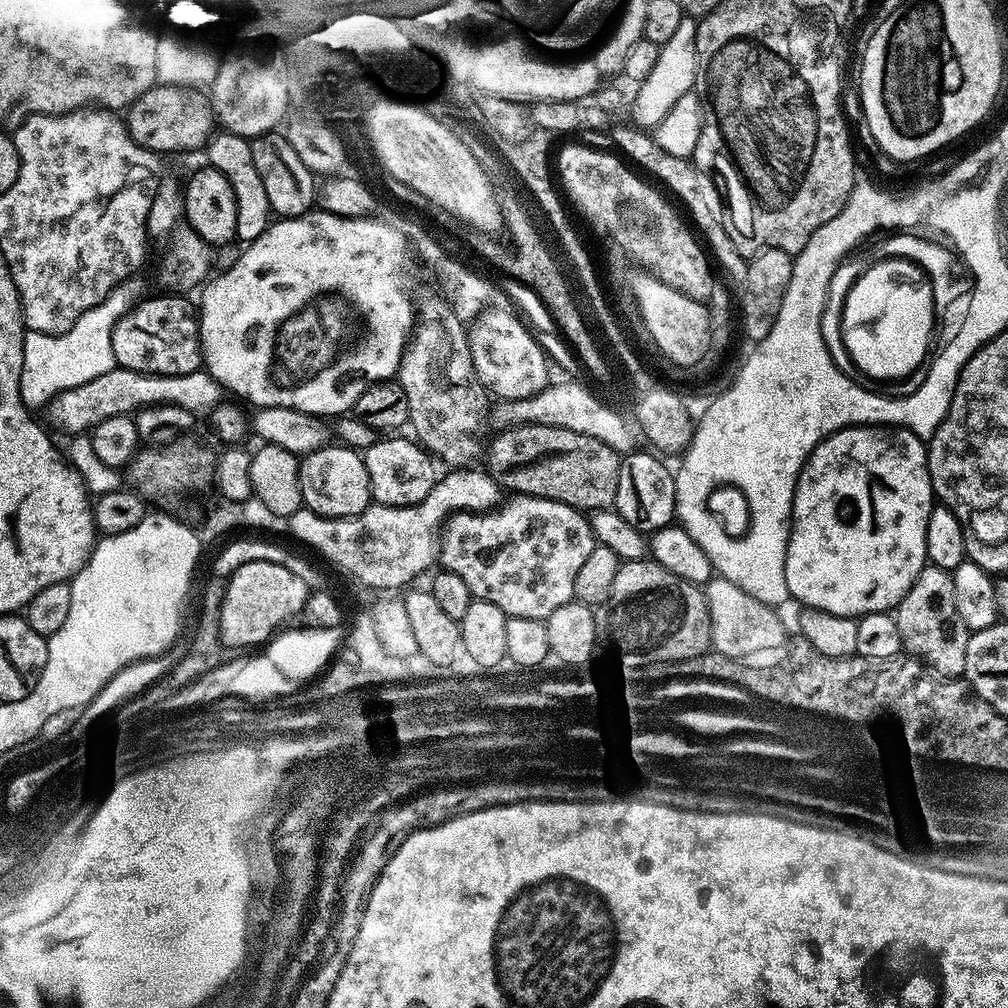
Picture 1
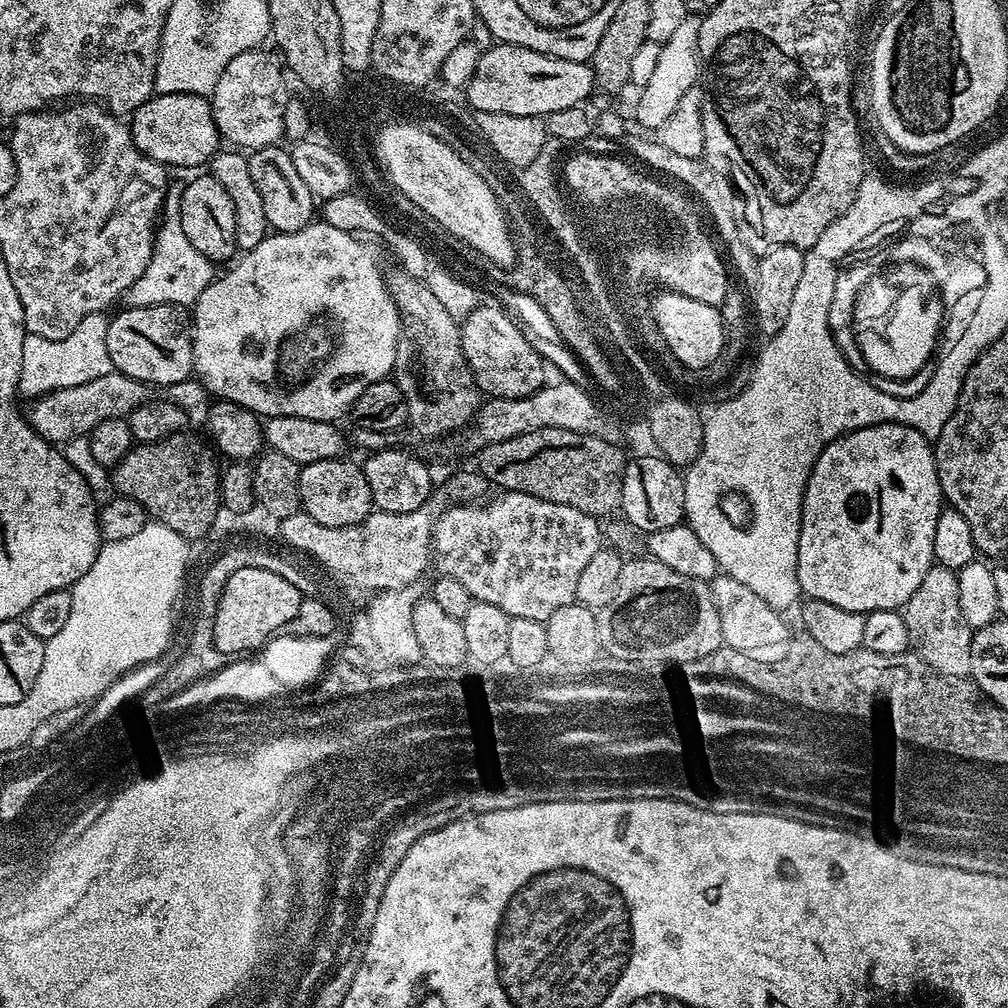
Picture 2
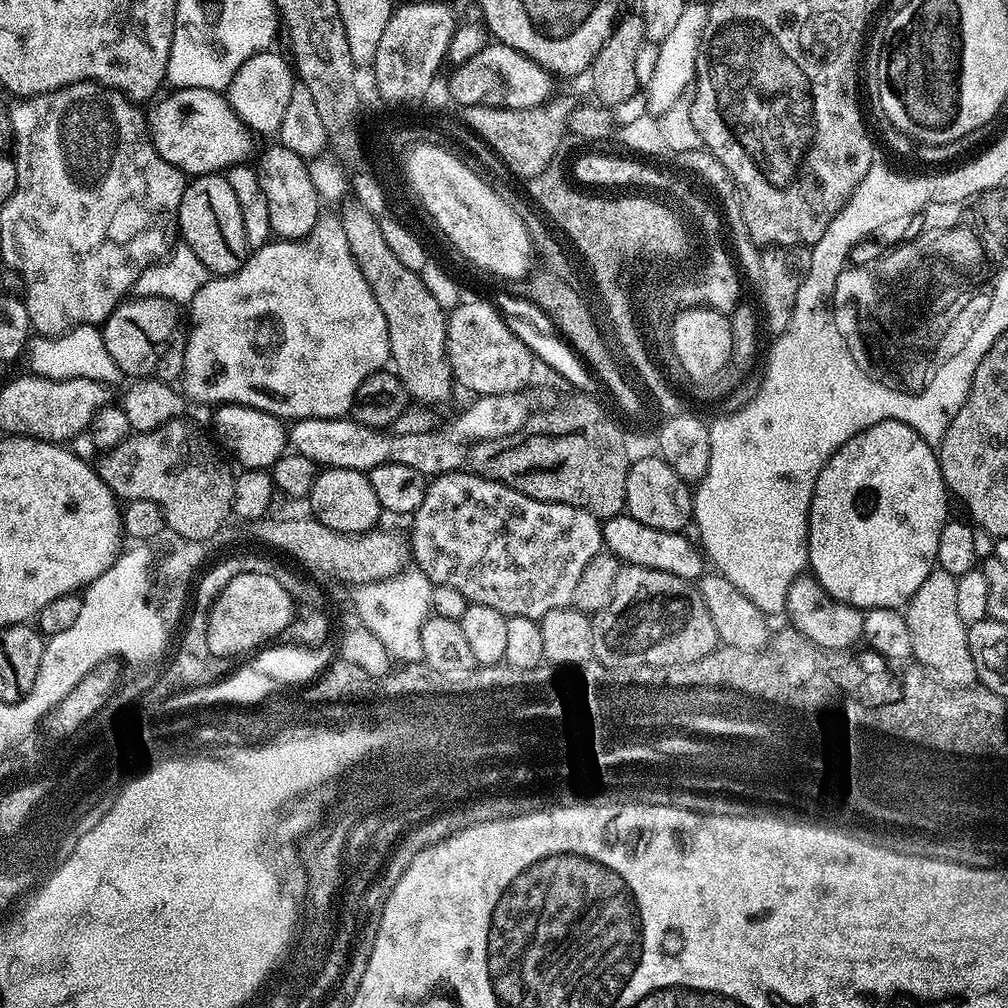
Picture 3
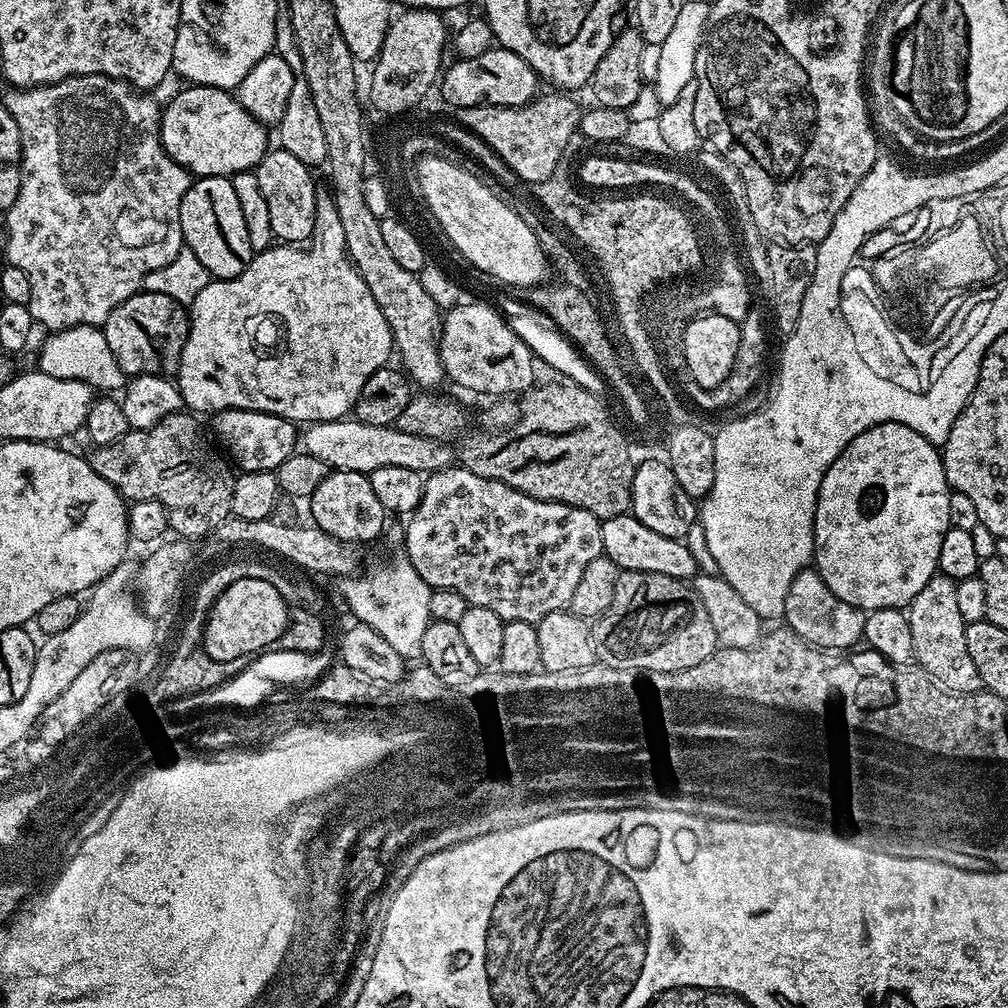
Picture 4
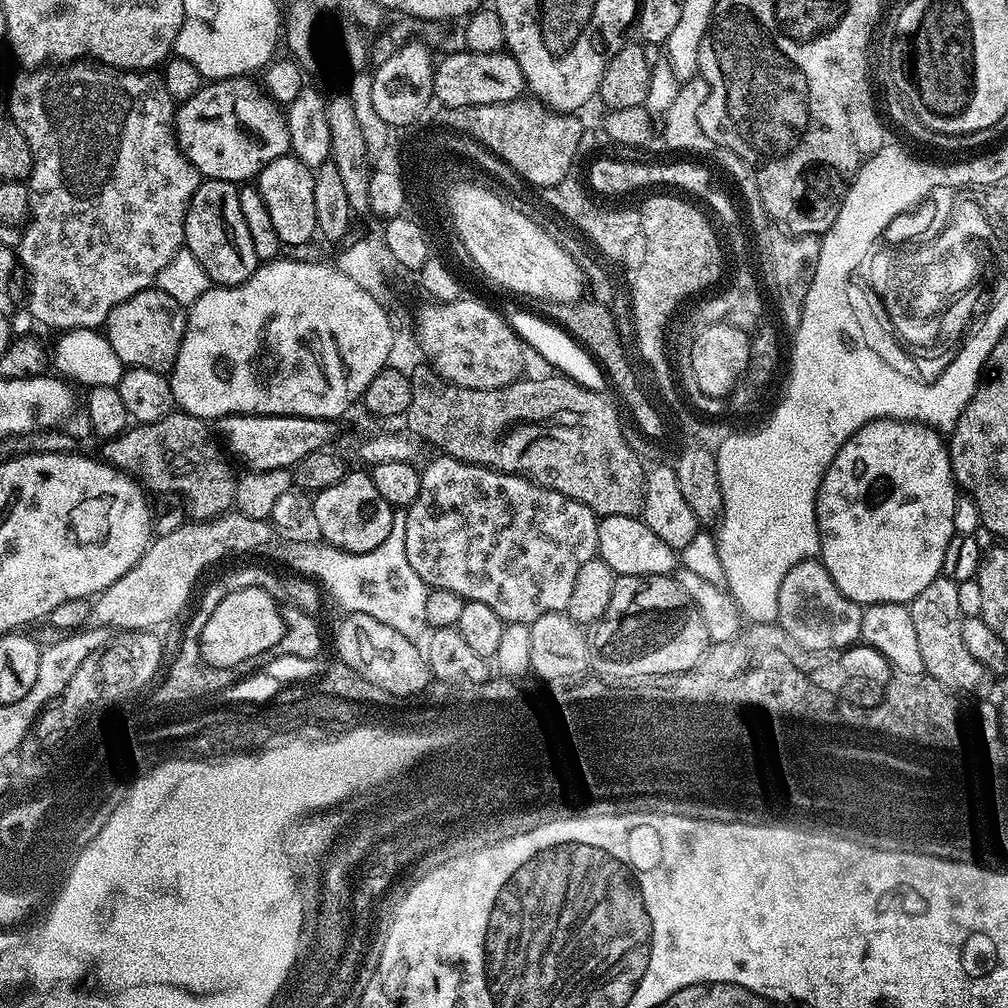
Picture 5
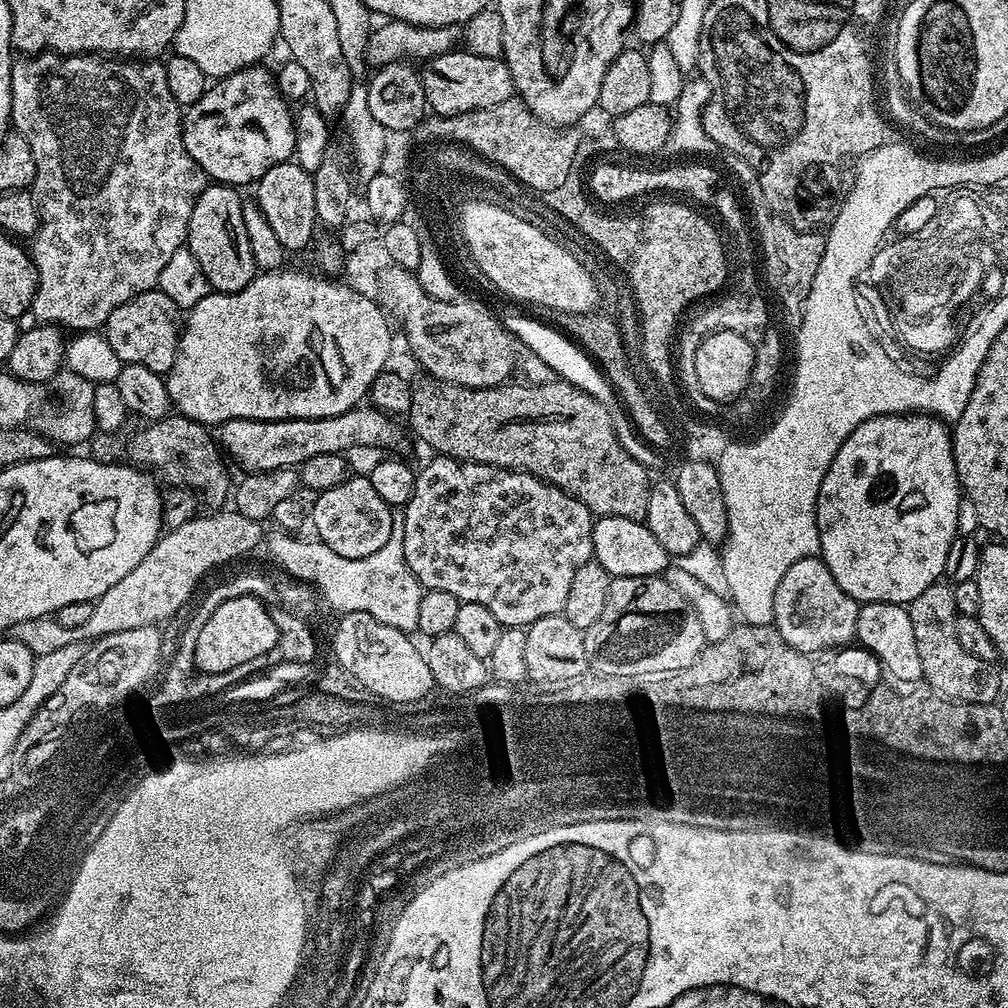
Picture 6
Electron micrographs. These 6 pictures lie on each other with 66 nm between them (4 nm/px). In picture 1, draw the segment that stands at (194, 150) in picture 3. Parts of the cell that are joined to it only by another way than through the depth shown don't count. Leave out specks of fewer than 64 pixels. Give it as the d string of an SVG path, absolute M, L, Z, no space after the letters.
M153 88L149 92L144 92L141 96L126 109L126 132L131 143L140 148L145 148L148 152L192 152L195 148L203 149L213 135L214 117L207 105L200 105L190 102L181 96L181 93L172 91L164 92L160 88Z

